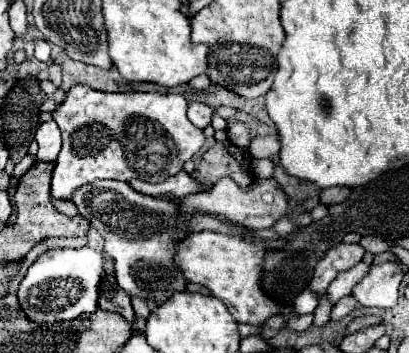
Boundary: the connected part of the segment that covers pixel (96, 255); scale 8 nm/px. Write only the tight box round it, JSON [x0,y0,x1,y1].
[17,246,107,324]

